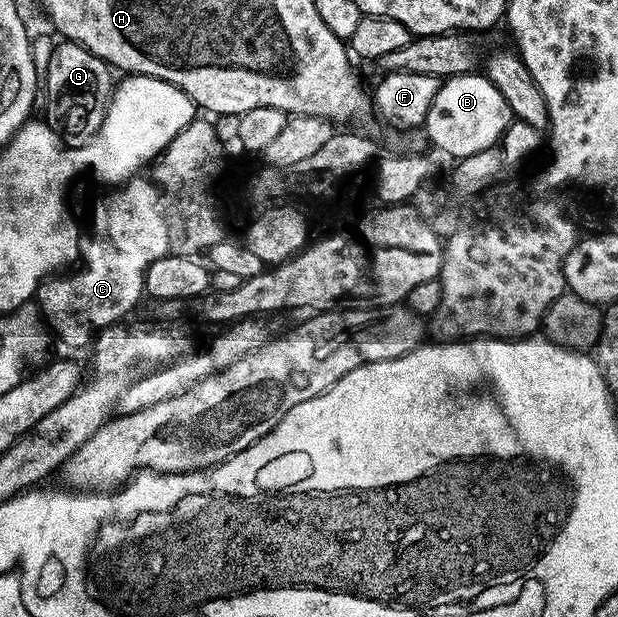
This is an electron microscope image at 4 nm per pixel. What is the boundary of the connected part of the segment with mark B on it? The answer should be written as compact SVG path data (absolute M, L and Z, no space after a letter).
M475 71L456 74L454 77L445 78L439 84L436 99L432 99L432 107L428 107L424 132L430 136L430 141L436 148L443 149L444 152L451 153L459 159L465 159L485 149L494 149L506 134L511 120L512 114L504 95L500 95L500 91L490 82L489 77Z

